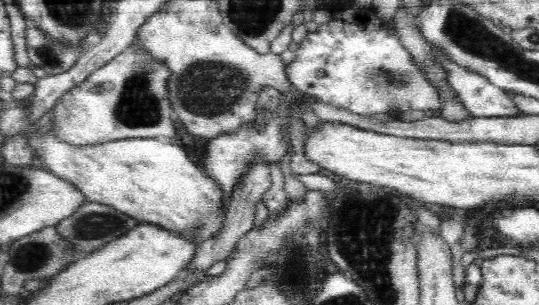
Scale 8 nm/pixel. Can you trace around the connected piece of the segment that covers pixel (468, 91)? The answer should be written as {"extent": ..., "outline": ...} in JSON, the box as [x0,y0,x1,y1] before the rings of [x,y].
{"extent":[429,43,522,117],"outline":[[[429,43],[431,51],[437,64],[441,66],[442,70],[445,70],[447,74],[446,81],[448,81],[448,87],[452,88],[456,99],[462,103],[462,107],[466,107],[466,111],[472,115],[472,117],[498,117],[498,116],[522,116],[522,112],[514,105],[514,102],[510,96],[508,96],[505,89],[499,88],[489,82],[486,77],[452,61],[442,49],[438,49],[436,45]]]}

